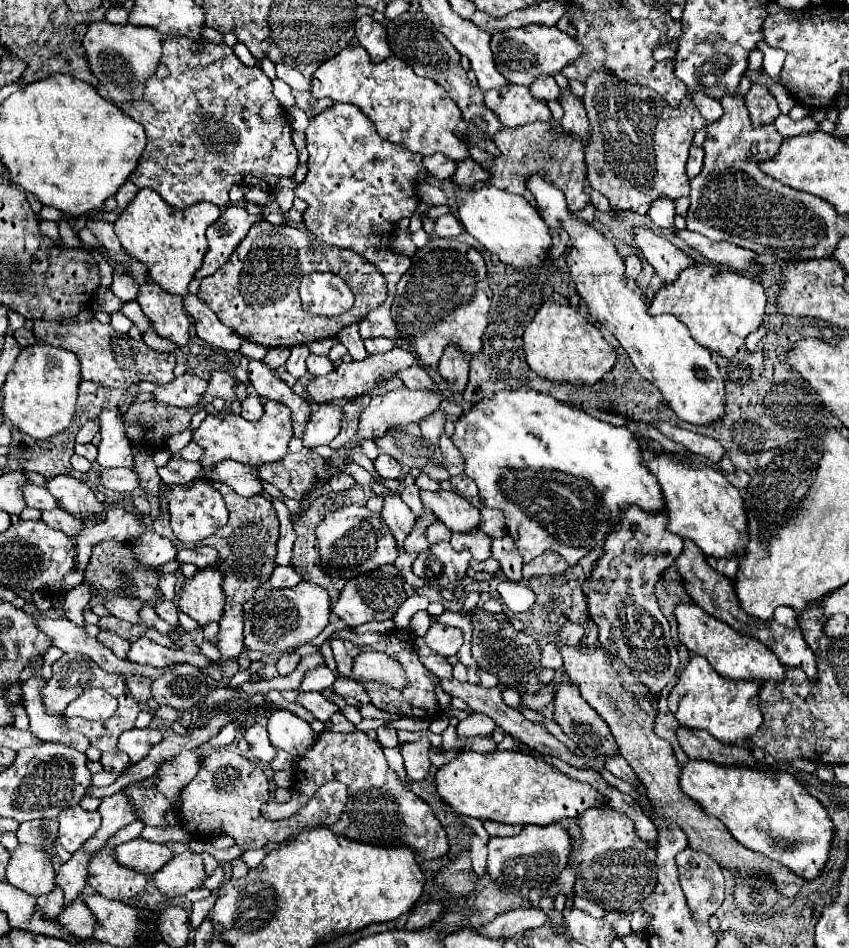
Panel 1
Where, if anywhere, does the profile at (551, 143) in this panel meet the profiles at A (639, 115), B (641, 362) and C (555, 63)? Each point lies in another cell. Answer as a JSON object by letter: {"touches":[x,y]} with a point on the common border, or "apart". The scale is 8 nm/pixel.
{"A":{"touches":[585,163]},"B":{"touches":[550,183]},"C":"apart"}

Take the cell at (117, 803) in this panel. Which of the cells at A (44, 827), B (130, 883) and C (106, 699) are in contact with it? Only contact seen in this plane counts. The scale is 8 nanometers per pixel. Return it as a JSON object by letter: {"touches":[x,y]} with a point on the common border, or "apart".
{"A":"apart","B":{"touches":[98,850]},"C":"apart"}

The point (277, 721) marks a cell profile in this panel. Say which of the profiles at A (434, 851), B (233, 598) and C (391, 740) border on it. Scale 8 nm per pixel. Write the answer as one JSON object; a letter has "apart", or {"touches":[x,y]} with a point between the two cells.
{"A":{"touches":[308,748]},"B":"apart","C":"apart"}

